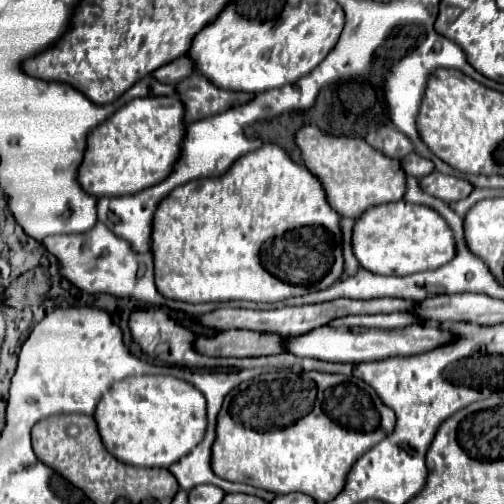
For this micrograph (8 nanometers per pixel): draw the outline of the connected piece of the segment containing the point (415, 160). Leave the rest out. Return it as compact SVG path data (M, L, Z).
M408 154L406 158L400 160L400 164L402 164L402 170L414 178L424 178L424 174L434 172L434 164L418 154Z

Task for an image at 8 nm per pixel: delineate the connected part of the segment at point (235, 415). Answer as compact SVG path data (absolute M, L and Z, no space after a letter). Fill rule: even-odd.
M276 370L276 372L266 372L260 374L258 378L246 380L240 386L232 388L232 392L226 394L224 404L218 412L216 418L216 440L212 444L212 470L216 476L228 480L228 482L244 482L256 488L264 488L268 492L276 492L276 494L290 494L290 492L302 492L308 494L312 498L316 498L316 502L328 502L332 498L336 498L342 492L342 486L346 482L346 474L350 472L350 468L354 466L354 462L368 452L372 446L376 446L380 440L386 438L386 434L390 434L394 430L394 422L396 416L394 412L384 406L378 398L378 394L374 394L374 390L364 384L360 378L356 376L344 376L344 374L326 374L326 372L288 372L288 370Z

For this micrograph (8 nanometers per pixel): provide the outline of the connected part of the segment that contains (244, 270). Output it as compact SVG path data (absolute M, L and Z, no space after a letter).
M266 144L266 146L262 146L262 148L254 150L254 152L244 154L242 158L238 158L228 168L226 174L222 174L218 178L192 180L192 182L188 182L184 186L178 186L166 198L162 198L162 202L156 206L156 214L152 218L152 242L150 242L150 250L152 250L152 256L154 256L156 290L160 290L160 294L164 298L190 302L190 304L222 302L218 298L224 298L224 300L250 300L250 302L280 302L284 298L324 290L324 288L332 286L342 274L344 260L342 260L338 222L340 222L340 216L336 212L332 212L332 208L328 206L326 194L324 194L322 184L318 182L318 178L314 178L304 166L294 164L290 160L290 156L280 146Z

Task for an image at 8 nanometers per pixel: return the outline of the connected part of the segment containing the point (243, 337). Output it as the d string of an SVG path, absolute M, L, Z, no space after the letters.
M226 330L216 336L198 336L194 350L204 356L270 356L284 352L284 338L250 330Z

